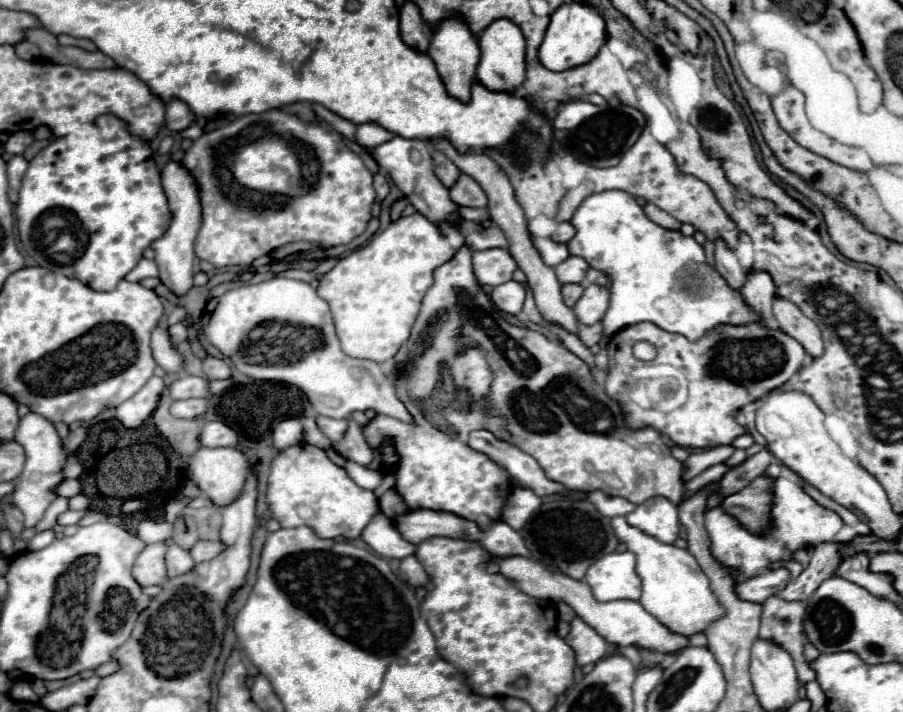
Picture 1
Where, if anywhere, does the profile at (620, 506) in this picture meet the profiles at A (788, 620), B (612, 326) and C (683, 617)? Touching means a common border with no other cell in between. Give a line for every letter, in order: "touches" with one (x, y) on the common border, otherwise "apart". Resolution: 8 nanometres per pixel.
A: apart
B: apart
C: touches (618, 516)

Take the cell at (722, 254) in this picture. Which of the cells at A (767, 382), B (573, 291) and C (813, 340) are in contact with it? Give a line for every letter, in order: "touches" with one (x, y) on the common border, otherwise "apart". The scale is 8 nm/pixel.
A: apart
B: apart
C: apart

